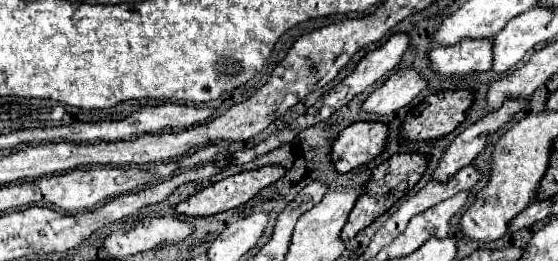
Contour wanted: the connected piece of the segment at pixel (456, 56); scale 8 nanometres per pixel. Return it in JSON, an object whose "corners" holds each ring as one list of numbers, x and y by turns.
{"corners":[[491,39,461,41,453,47,435,47,427,55,429,69,439,77,463,77,491,69]]}

